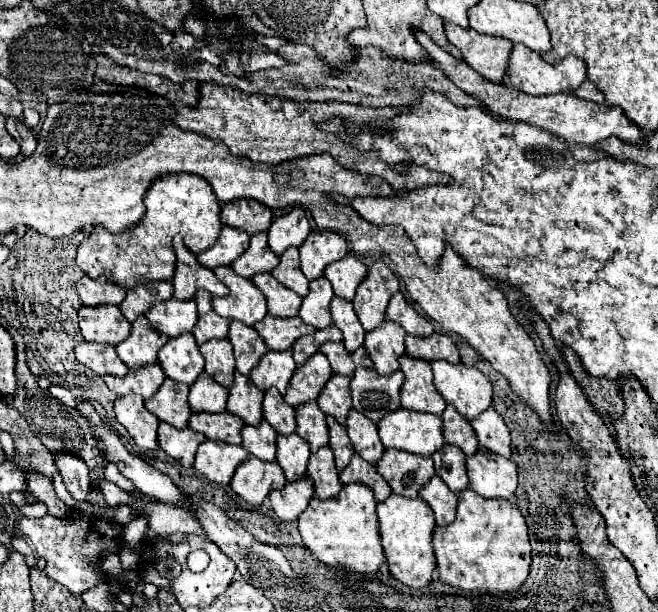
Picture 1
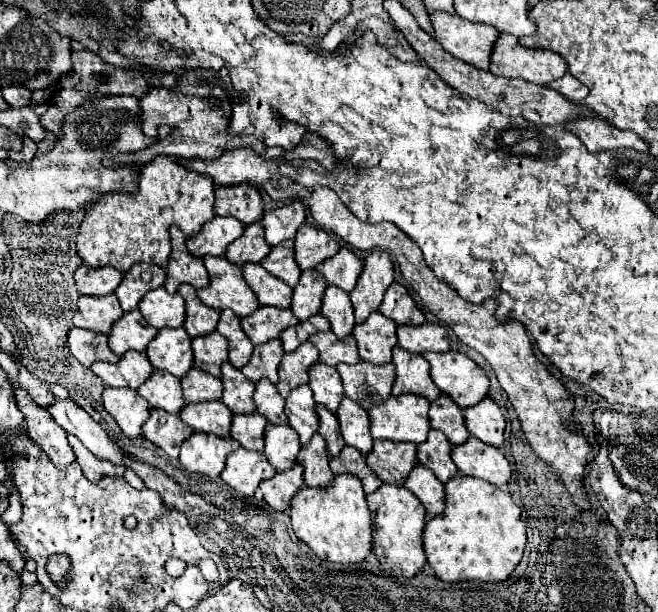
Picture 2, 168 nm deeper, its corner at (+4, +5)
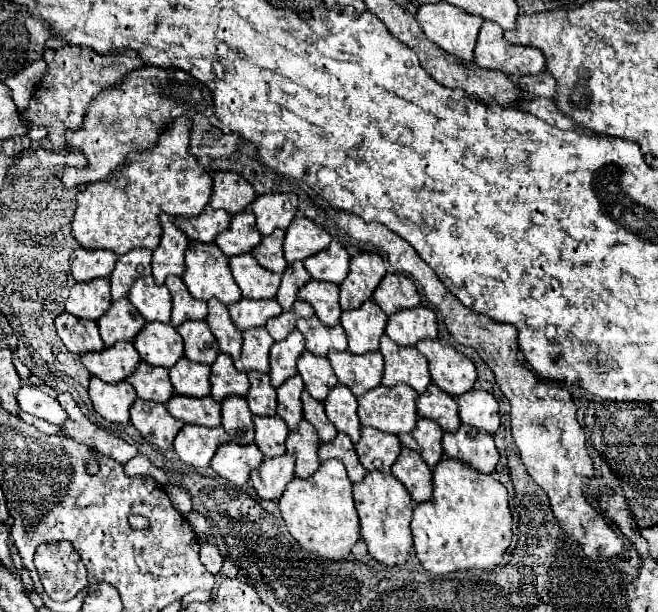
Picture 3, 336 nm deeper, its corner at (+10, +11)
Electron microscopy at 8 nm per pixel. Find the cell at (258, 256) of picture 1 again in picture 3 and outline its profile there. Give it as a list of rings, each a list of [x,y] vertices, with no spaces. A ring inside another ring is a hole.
[[[248,208],[246,212],[240,212],[236,216],[232,216],[230,228],[226,232],[222,232],[222,236],[218,236],[216,246],[226,254],[226,256],[238,256],[244,252],[252,252],[254,246],[258,246],[262,240],[258,228],[256,228],[256,220],[254,220],[254,212]]]

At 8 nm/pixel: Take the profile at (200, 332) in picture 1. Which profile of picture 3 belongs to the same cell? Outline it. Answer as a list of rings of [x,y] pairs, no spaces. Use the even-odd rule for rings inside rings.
[[[168,276],[166,286],[172,294],[172,326],[180,326],[186,320],[204,320],[208,316],[208,304],[204,300],[196,300],[182,278],[178,276]]]

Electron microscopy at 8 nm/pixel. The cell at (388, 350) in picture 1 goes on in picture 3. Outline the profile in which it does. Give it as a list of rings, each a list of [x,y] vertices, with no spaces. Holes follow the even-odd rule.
[[[366,300],[358,310],[344,312],[340,324],[348,336],[348,350],[352,354],[366,354],[378,350],[380,336],[388,324],[388,316],[380,310],[378,304]]]

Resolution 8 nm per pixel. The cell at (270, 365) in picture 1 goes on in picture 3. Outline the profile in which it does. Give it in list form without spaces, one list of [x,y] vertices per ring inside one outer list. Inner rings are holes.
[[[254,328],[250,332],[244,332],[244,344],[242,344],[242,356],[234,362],[240,372],[258,370],[268,374],[268,356],[270,348],[274,344],[272,336],[266,328]]]

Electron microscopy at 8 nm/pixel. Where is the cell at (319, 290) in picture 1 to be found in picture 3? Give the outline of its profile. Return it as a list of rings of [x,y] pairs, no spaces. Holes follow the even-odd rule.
[[[292,262],[288,264],[288,268],[284,270],[282,274],[282,284],[280,284],[280,290],[276,294],[276,300],[278,304],[284,308],[284,310],[290,310],[292,304],[296,302],[298,298],[298,290],[308,284],[312,280],[310,272],[304,268],[302,262]]]

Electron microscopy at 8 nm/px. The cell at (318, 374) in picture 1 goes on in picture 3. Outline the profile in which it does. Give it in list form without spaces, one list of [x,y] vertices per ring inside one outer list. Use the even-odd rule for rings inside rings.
[[[294,330],[282,342],[274,342],[270,350],[270,380],[274,388],[278,388],[284,380],[298,374],[296,362],[302,352],[304,352],[304,336],[298,330]]]

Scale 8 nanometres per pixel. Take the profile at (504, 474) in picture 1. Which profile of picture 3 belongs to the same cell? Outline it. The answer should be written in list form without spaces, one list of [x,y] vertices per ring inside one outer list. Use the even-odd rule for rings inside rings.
[[[460,426],[460,430],[454,434],[444,432],[442,448],[448,458],[460,460],[482,474],[492,474],[500,460],[494,438],[470,426]]]

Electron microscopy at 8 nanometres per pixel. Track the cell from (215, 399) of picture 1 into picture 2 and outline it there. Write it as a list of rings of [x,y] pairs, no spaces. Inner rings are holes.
[[[192,366],[192,370],[182,378],[182,390],[186,404],[220,400],[222,382],[218,378],[212,378],[212,374],[200,370],[198,366]]]

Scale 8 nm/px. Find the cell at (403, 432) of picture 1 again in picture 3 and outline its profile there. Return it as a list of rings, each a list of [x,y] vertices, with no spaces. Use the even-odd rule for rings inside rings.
[[[398,384],[398,386],[392,386],[392,388],[376,386],[376,388],[368,390],[366,394],[362,394],[358,398],[360,424],[376,428],[376,430],[382,430],[382,432],[390,432],[390,434],[410,432],[410,430],[414,430],[414,426],[418,422],[416,398],[418,398],[418,394],[408,384]]]

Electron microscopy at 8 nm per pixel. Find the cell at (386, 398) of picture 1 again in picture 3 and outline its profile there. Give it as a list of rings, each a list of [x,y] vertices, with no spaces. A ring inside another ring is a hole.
[[[328,352],[328,360],[332,362],[332,368],[338,376],[338,382],[348,386],[354,396],[362,396],[364,392],[376,388],[382,380],[384,374],[384,358],[380,352],[370,352],[370,354],[350,354],[350,352]]]

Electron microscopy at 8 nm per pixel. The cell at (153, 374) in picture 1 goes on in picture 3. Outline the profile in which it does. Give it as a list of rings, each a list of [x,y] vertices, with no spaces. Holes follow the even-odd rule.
[[[116,342],[102,352],[84,354],[82,364],[92,376],[98,376],[108,384],[116,384],[120,380],[126,380],[138,368],[140,354],[132,342]]]

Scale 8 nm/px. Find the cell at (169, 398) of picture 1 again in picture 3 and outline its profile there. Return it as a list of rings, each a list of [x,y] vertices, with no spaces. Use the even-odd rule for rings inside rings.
[[[140,362],[136,372],[128,378],[128,382],[134,386],[138,398],[142,400],[166,404],[174,396],[174,388],[166,368],[156,368],[146,362]]]

